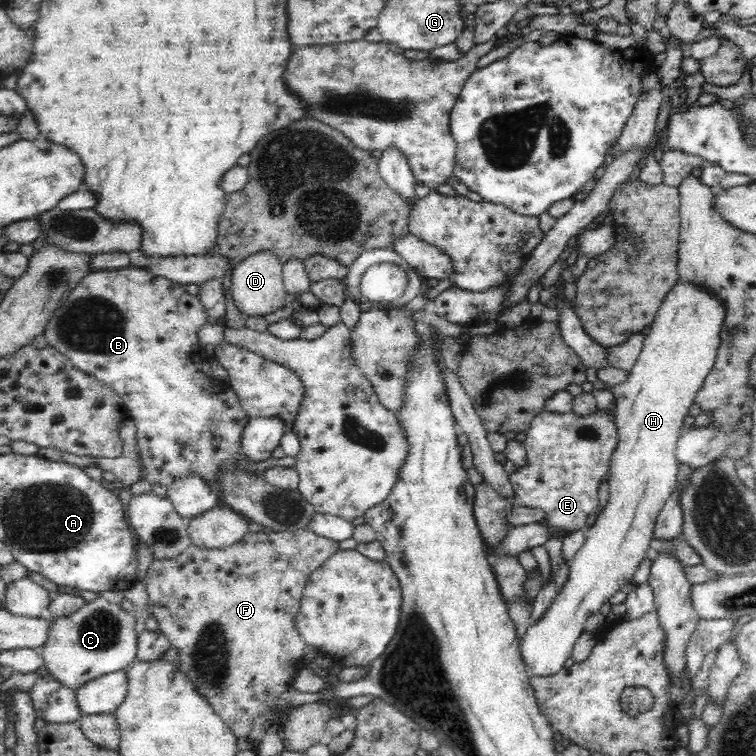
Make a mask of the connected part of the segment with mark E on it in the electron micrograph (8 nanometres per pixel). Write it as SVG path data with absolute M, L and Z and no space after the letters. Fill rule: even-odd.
M606 409L592 413L592 416L576 416L572 411L552 413L545 410L532 420L522 443L528 455L528 463L516 466L510 474L517 502L544 511L546 523L552 527L570 532L582 530L586 526L588 514L598 510L598 484L605 474L608 476L609 462L617 443L613 414L608 416Z

